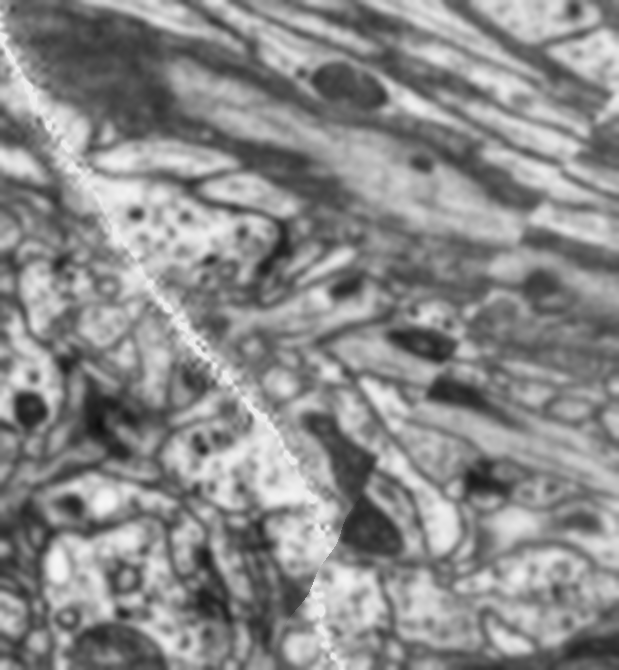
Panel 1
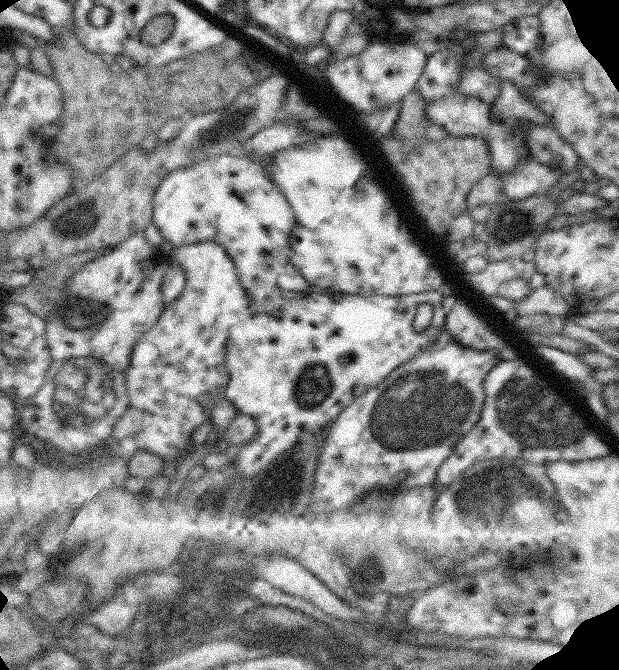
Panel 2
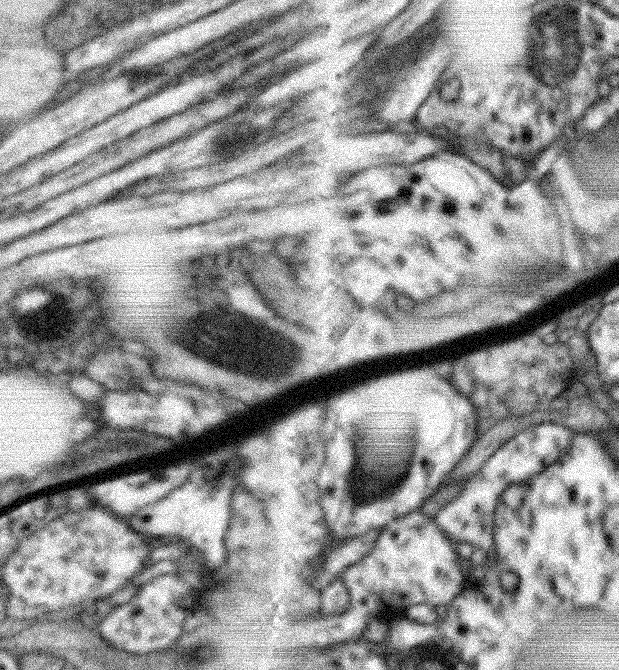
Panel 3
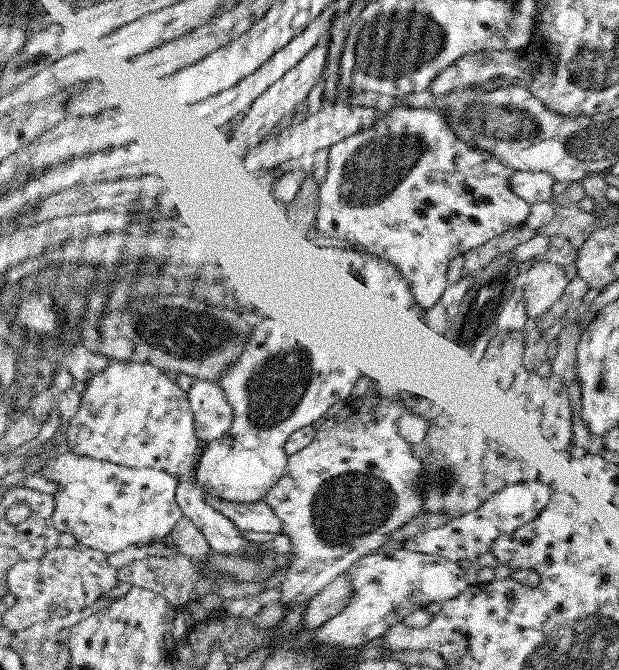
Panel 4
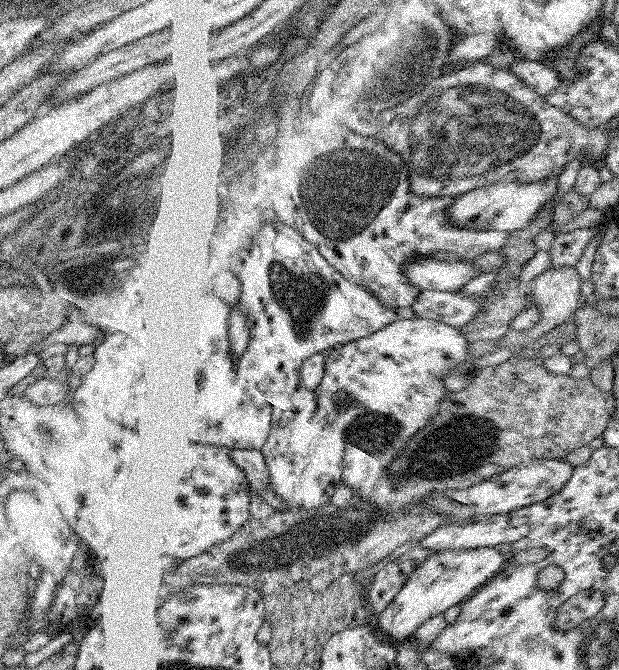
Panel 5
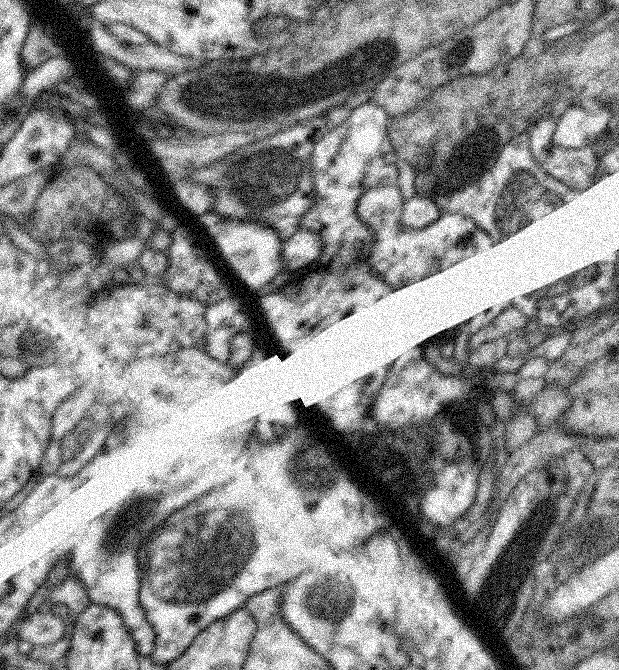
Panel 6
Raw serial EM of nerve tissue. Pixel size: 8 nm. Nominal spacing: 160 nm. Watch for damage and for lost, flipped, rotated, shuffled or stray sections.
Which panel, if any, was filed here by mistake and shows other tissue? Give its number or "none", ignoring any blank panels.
none

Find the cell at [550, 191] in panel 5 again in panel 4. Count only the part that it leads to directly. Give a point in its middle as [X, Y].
[534, 187]

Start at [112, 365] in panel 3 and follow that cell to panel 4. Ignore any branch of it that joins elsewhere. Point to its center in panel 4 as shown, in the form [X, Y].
[84, 365]

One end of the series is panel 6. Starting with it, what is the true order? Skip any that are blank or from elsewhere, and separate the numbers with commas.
6, 2, 5, 4, 3, 1

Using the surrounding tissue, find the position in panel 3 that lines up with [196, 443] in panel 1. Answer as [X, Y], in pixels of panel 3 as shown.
[448, 412]

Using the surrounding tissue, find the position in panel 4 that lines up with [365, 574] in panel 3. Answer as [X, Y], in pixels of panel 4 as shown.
[347, 596]

